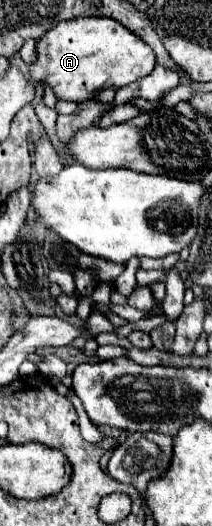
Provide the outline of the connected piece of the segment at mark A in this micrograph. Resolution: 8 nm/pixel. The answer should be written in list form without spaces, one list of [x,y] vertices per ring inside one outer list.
[[[78,18],[56,24],[36,42],[36,60],[28,64],[36,84],[48,84],[58,100],[94,100],[104,88],[120,88],[148,76],[156,64],[152,48],[110,18]]]

